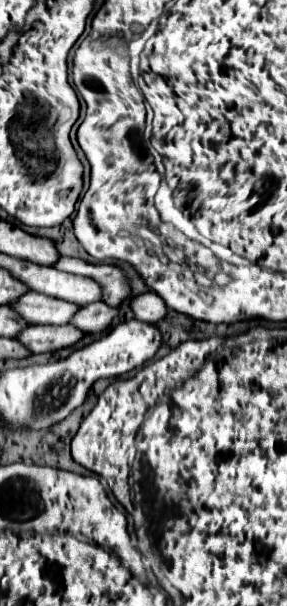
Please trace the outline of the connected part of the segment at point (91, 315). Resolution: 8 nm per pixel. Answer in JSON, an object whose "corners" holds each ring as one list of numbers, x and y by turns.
{"corners":[[93,302,81,306,79,312,75,312,75,316,71,318,71,324,81,332,101,332,111,324,115,316,117,316,117,308,109,308,103,302]]}

